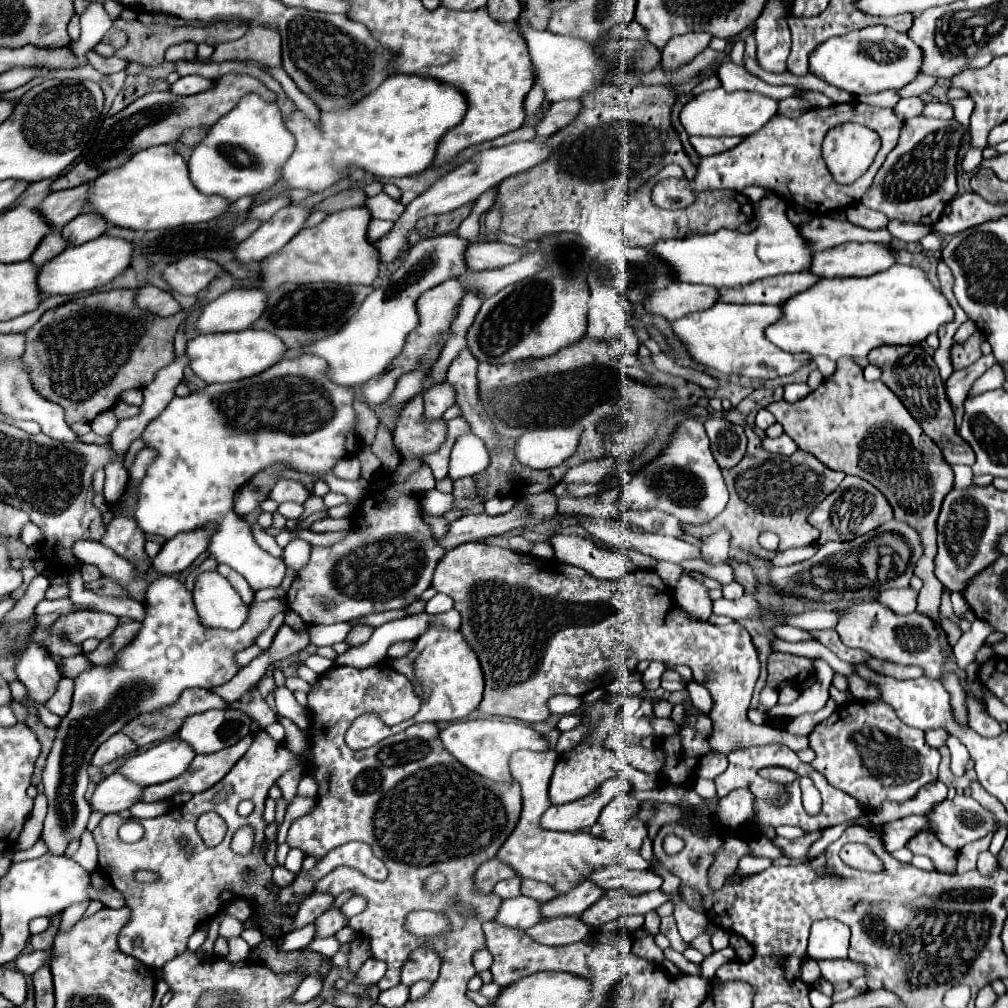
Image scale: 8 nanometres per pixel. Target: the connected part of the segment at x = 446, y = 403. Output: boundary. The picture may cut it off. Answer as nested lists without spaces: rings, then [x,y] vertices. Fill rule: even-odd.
[[[448,382],[424,390],[424,396],[426,418],[442,418],[444,410],[448,410],[454,404],[454,388]]]

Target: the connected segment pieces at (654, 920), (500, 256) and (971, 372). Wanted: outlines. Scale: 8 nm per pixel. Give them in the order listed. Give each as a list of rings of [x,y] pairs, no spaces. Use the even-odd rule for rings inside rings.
[[[648,912],[646,914],[646,922],[644,922],[644,930],[652,936],[656,936],[660,932],[660,918],[656,912]]]
[[[472,242],[466,248],[468,270],[492,270],[520,260],[524,250],[504,242]]]
[[[986,354],[982,358],[978,358],[972,366],[968,368],[962,368],[962,370],[956,370],[948,382],[946,382],[946,394],[948,394],[948,400],[954,408],[962,406],[964,400],[966,400],[966,394],[970,390],[970,386],[974,384],[976,378],[980,378],[988,368],[992,368],[996,364],[994,356],[992,354]]]

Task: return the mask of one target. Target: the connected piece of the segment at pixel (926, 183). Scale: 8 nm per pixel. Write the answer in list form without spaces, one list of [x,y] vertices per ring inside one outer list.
[[[916,116],[904,122],[898,146],[890,152],[882,168],[878,170],[870,192],[862,196],[862,204],[884,212],[890,220],[912,224],[936,224],[944,206],[956,196],[956,152],[962,140],[962,126],[956,120],[932,120]]]

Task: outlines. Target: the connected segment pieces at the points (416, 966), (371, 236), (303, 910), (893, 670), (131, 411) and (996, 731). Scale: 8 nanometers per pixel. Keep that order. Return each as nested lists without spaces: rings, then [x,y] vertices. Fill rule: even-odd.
[[[418,948],[410,954],[408,962],[402,968],[402,984],[412,986],[420,980],[434,982],[440,972],[440,958],[430,948]]]
[[[374,218],[374,220],[368,224],[368,240],[374,242],[374,240],[382,238],[392,226],[394,226],[392,222],[384,222],[384,220],[376,220],[376,218]]]
[[[312,894],[308,900],[302,902],[298,914],[294,916],[292,922],[292,930],[300,930],[308,924],[312,924],[322,912],[326,912],[326,908],[334,902],[334,898],[330,894]]]
[[[870,658],[868,664],[872,668],[878,668],[876,672],[888,674],[888,676],[894,676],[894,678],[916,678],[916,676],[924,676],[924,670],[918,668],[918,666],[900,666],[900,664],[884,662],[884,660],[876,660],[876,658]]]
[[[118,402],[118,404],[112,408],[112,412],[114,412],[114,416],[116,416],[118,420],[124,420],[124,418],[136,416],[136,414],[138,414],[138,406],[130,406],[130,404],[126,404],[126,402]]]
[[[968,698],[968,722],[970,722],[970,728],[974,728],[974,732],[978,732],[980,736],[992,738],[1002,734],[1000,724],[992,716],[988,716],[988,712],[982,708],[980,702],[970,698]]]

